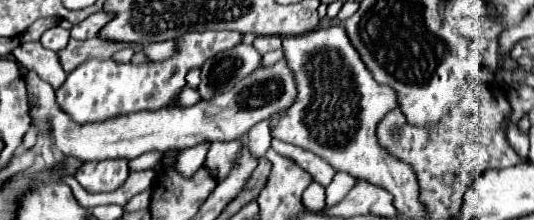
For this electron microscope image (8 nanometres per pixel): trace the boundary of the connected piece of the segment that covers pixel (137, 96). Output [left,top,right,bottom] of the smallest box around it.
[57,31,241,123]

